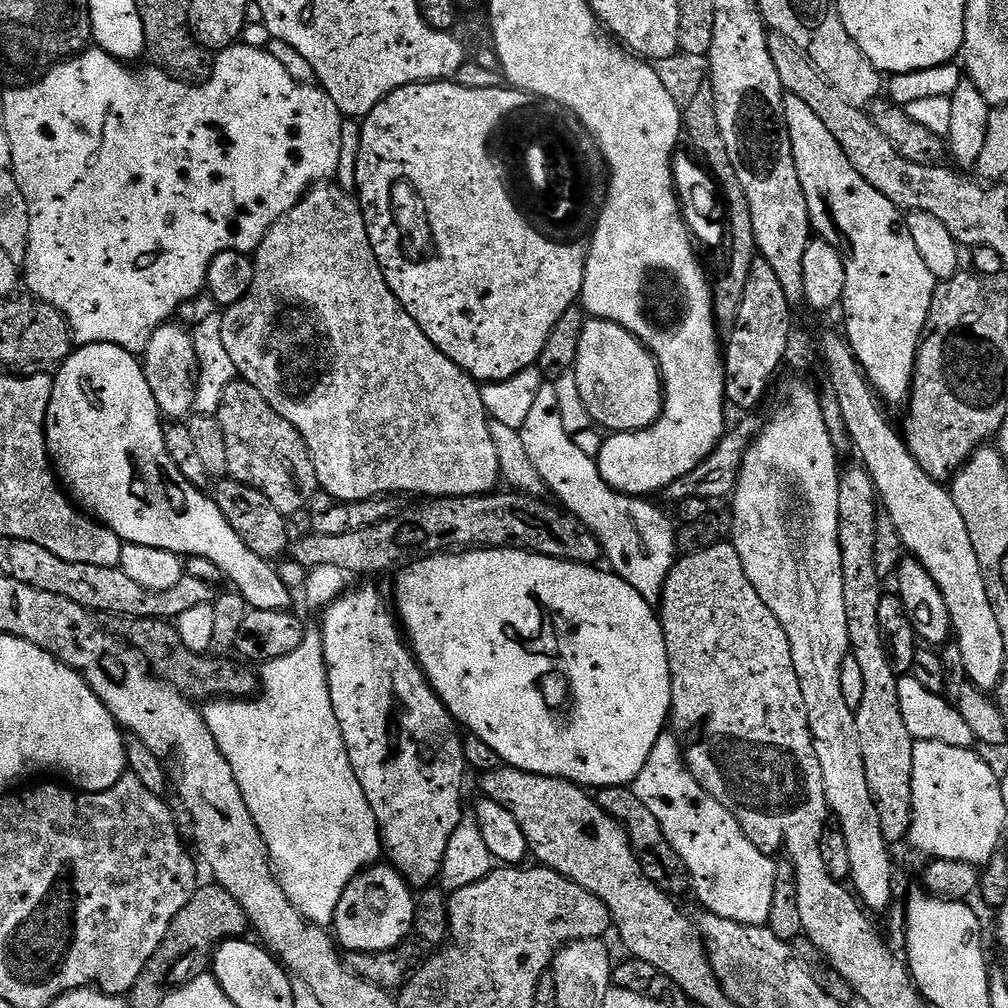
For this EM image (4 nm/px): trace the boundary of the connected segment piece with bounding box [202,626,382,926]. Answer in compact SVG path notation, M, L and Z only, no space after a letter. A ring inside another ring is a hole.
M313 626L309 627L305 631L304 637L302 638L302 646L298 646L298 650L294 650L290 654L286 654L282 658L277 660L269 660L263 665L264 669L259 669L258 672L258 684L262 689L264 688L264 696L257 695L255 698L216 698L211 702L205 703L203 705L202 711L204 713L204 721L206 726L210 730L210 734L214 734L214 738L218 742L218 750L222 750L222 754L226 758L226 762L230 762L230 770L234 770L234 778L238 782L238 786L242 790L242 798L246 802L246 806L250 810L250 814L254 818L254 822L258 826L258 830L262 834L262 838L266 842L268 847L268 856L272 859L273 869L278 873L278 879L282 890L286 894L286 898L290 898L290 902L294 907L297 908L301 914L306 917L310 922L321 926L328 926L333 923L336 919L336 911L338 910L338 902L342 898L342 894L346 890L346 886L353 880L357 874L363 869L375 865L377 861L381 859L382 856L382 845L380 843L380 828L376 825L376 819L374 818L372 811L370 810L370 804L366 802L366 796L362 794L362 782L358 782L358 774L354 774L354 766L350 766L350 758L348 757L348 751L346 750L346 742L342 738L342 730L338 726L338 718L334 714L334 702L330 702L330 686L328 685L328 667L324 661L324 639L320 637L319 627Z

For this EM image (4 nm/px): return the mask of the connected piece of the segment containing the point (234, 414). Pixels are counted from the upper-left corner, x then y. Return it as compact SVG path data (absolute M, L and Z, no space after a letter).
M237 378L226 386L215 418L222 426L222 438L226 438L226 462L231 479L254 486L254 490L266 494L285 514L309 507L308 499L320 488L310 450L302 434L274 411L250 382Z

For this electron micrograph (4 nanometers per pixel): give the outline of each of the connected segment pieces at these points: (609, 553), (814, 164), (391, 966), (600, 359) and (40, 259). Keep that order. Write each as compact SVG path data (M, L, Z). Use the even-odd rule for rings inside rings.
M545 382L542 390L538 390L534 407L530 409L526 422L519 430L526 446L526 454L530 454L530 462L534 462L534 470L542 474L545 489L549 493L553 492L557 496L555 499L593 532L596 541L600 543L603 559L612 563L609 564L611 571L621 576L630 586L634 586L634 590L638 590L638 594L642 594L642 598L646 598L649 604L659 605L666 578L678 559L677 529L672 528L671 522L664 517L663 510L655 508L651 499L614 491L600 476L599 463L593 457L582 454L578 446L574 446L572 436L562 430L562 414L558 410L558 390L555 383Z
M789 95L784 98L784 113L798 182L802 182L802 194L806 194L806 206L812 219L812 231L819 239L830 242L830 246L837 248L844 257L846 290L842 301L842 335L877 397L884 402L907 401L912 391L912 376L916 373L920 341L925 339L930 324L932 299L938 281L934 274L930 274L926 262L922 262L922 254L918 254L918 246L914 246L914 238L900 209L882 198L882 194L878 194L878 190L874 190L874 186L870 186L870 182L850 166L850 158L842 154L842 146L834 142L834 134L826 130L818 114L814 114L802 98Z
M429 886L416 896L416 920L414 938L416 948L411 942L399 944L385 952L348 952L346 963L348 970L358 978L370 982L385 990L396 990L412 975L421 958L427 958L444 943L448 934L448 896L440 886ZM417 959L417 960L416 960ZM393 988L393 989L392 989Z
M585 319L582 342L578 342L574 375L578 391L582 394L582 402L586 402L586 410L590 410L593 425L601 429L609 428L609 433L637 432L648 428L659 418L664 408L664 381L660 378L660 367L656 365L656 359L640 344L640 340L609 320Z
M237 42L231 48L225 48L223 52L215 57L212 73L206 84L184 84L180 80L175 80L173 76L169 76L163 68L159 66L151 66L152 68L140 68L135 72L135 67L129 66L125 61L116 60L110 54L99 50L85 50L79 56L73 56L66 60L61 60L59 64L53 64L49 72L40 77L39 80L25 84L23 86L12 86L5 96L2 96L2 103L6 106L6 134L10 138L10 154L14 154L14 170L18 178L18 186L22 190L22 194L26 198L26 202L30 206L30 250L26 250L26 258L22 267L22 280L26 285L27 291L31 293L35 299L40 300L43 304L54 306L54 310L58 310L68 320L68 329L72 331L73 341L77 345L81 344L113 344L114 346L122 346L122 350L133 354L143 353L144 347L150 342L150 338L154 334L154 330L158 330L162 325L169 323L173 319L172 316L187 300L195 298L199 292L205 291L208 282L208 271L210 270L210 262L214 262L214 258L218 258L218 254L223 252L242 252L245 254L255 253L256 248L264 241L264 236L274 226L274 222L282 219L293 206L306 193L309 192L315 184L323 184L331 181L335 177L338 170L338 162L340 161L340 147L342 146L342 126L345 124L345 117L338 110L338 106L334 106L334 102L329 98L327 92L315 83L300 84L286 70L286 66L282 66L278 62L278 58L274 58L268 51L262 48L251 48L243 42Z

